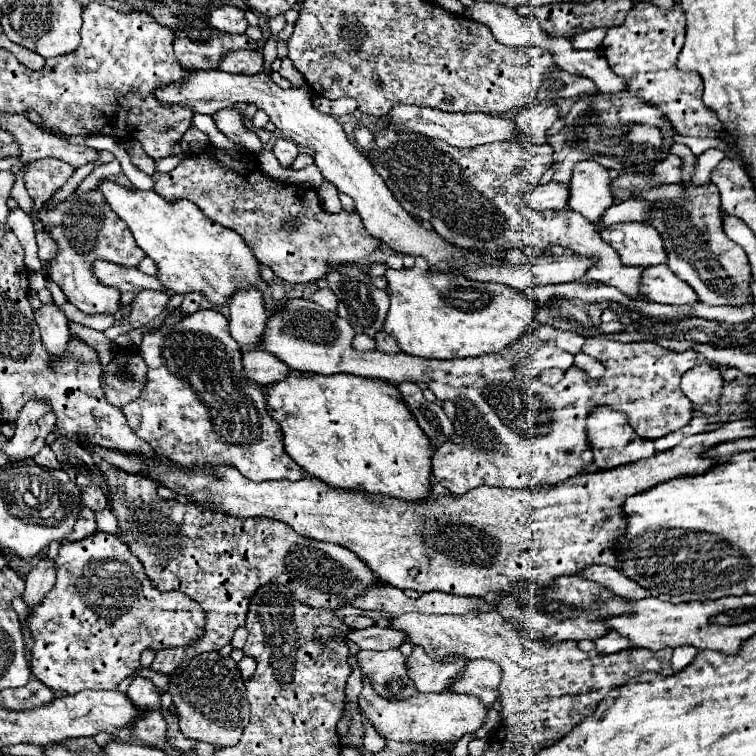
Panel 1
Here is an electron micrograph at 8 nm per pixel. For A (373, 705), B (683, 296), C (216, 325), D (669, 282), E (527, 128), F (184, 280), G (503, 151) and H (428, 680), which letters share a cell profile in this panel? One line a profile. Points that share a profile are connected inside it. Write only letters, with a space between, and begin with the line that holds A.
A
B D
C
E
F
G
H

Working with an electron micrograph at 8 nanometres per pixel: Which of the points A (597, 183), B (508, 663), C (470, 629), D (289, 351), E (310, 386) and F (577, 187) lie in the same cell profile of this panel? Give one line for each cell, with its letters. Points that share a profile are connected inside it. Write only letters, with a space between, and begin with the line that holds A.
A F
B C
D
E

